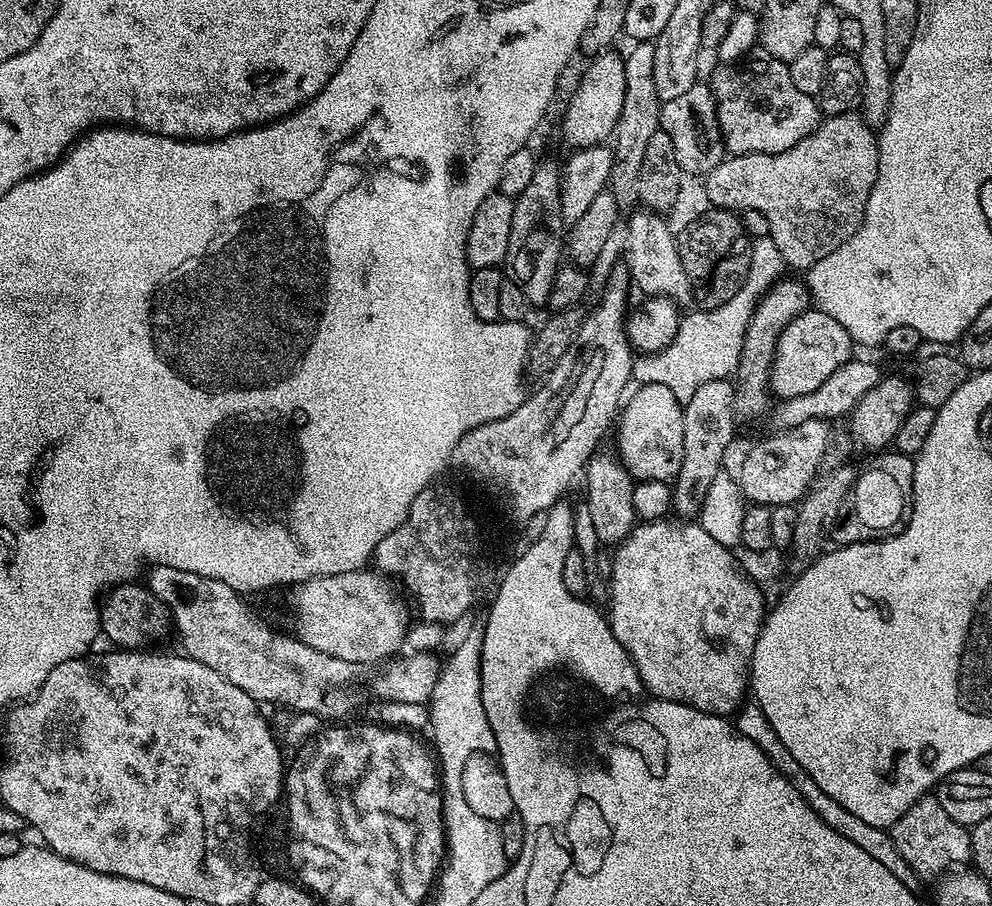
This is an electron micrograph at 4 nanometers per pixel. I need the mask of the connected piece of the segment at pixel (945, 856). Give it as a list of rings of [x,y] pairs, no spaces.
[[[935,795],[924,796],[898,822],[894,822],[890,829],[894,846],[898,846],[899,854],[906,858],[906,862],[921,878],[927,876],[943,877],[951,873],[959,864],[968,864],[972,859],[972,833],[965,825],[954,822],[946,810],[936,801]]]

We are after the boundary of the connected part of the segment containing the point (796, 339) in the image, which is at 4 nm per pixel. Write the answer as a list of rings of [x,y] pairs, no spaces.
[[[809,310],[798,314],[782,330],[776,343],[776,353],[772,359],[772,378],[770,388],[777,392],[780,400],[798,398],[810,394],[834,374],[847,360],[853,359],[854,341],[846,334],[846,326],[834,322],[830,314],[819,310]]]

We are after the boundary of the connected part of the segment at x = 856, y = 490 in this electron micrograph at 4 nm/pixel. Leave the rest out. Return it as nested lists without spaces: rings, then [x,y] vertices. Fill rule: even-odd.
[[[884,450],[873,456],[876,457],[873,458],[872,465],[857,475],[851,492],[838,510],[838,518],[830,529],[833,545],[863,544],[865,540],[882,540],[897,531],[898,525],[909,511],[914,486],[913,457],[895,450]]]

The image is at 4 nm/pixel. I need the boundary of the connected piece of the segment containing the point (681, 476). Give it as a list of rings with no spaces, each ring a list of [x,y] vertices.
[[[731,379],[706,382],[694,396],[683,405],[682,418],[682,466],[672,484],[672,512],[680,518],[696,518],[700,514],[700,502],[710,490],[710,482],[722,470],[720,464],[728,447],[732,444],[732,435],[736,432],[738,417],[734,411],[736,385]]]

